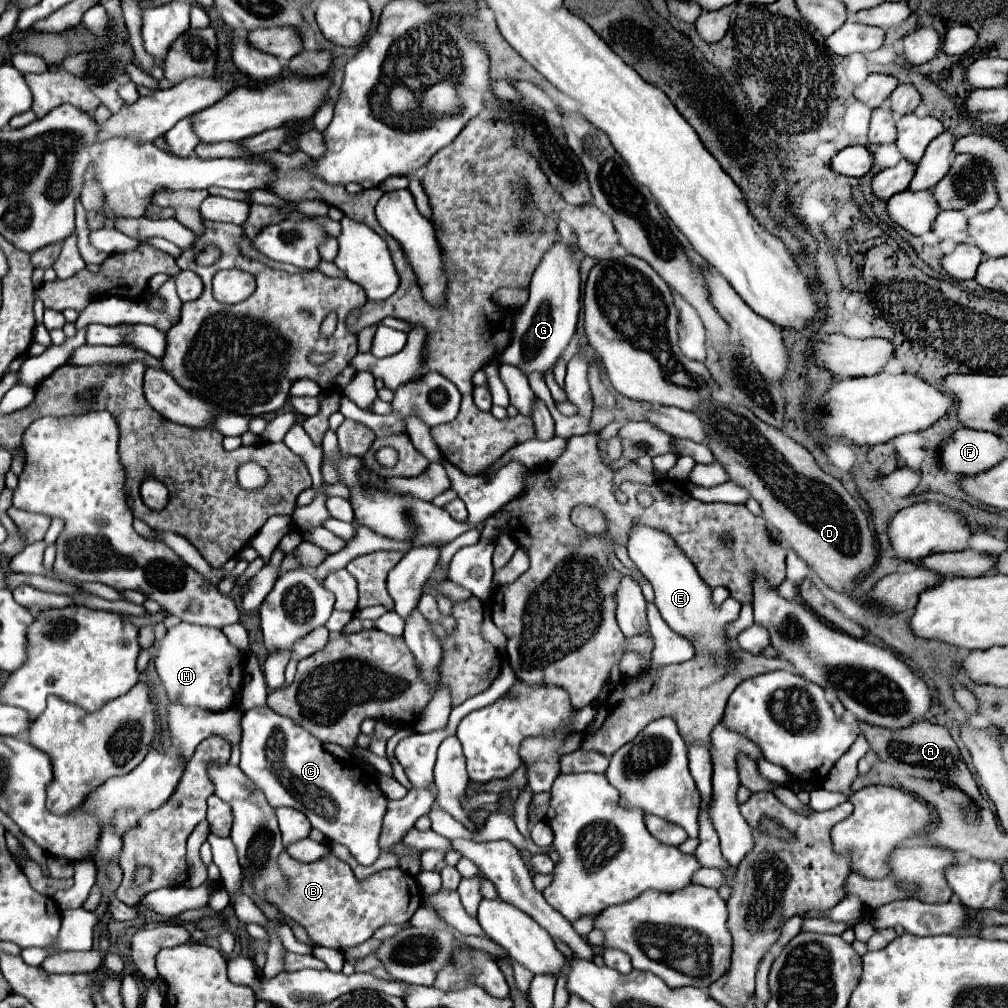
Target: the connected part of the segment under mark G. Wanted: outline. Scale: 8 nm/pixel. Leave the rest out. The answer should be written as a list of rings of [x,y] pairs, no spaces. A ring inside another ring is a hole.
[[[557,239],[539,267],[533,273],[529,285],[529,299],[521,307],[519,315],[513,321],[513,337],[509,347],[503,351],[503,363],[517,365],[523,373],[539,371],[545,373],[553,369],[555,361],[563,355],[567,343],[571,341],[577,325],[577,315],[581,309],[581,279],[579,265],[583,261],[583,253],[577,245],[569,245],[563,239]],[[579,291],[579,295],[577,295]]]

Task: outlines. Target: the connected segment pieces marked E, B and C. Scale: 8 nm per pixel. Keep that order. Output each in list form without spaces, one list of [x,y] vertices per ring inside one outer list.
[[[637,525],[629,533],[627,551],[637,569],[653,585],[655,605],[665,623],[679,635],[687,637],[695,645],[697,653],[713,653],[717,659],[725,659],[733,649],[733,643],[723,637],[723,627],[739,617],[741,603],[729,597],[721,603],[721,607],[713,607],[711,589],[701,581],[693,563],[681,551],[677,551],[675,543],[671,541],[671,537],[667,537],[667,533]]]
[[[283,851],[279,855],[279,869],[287,879],[289,889],[269,889],[265,893],[267,901],[285,917],[297,921],[315,945],[333,947],[339,951],[367,941],[375,929],[387,923],[409,923],[423,901],[423,893],[419,893],[417,881],[399,867],[377,871],[361,881],[353,875],[351,867],[337,859],[333,853],[327,853],[325,859],[315,863],[299,863]]]
[[[269,707],[245,711],[241,741],[241,769],[263,789],[269,805],[293,807],[307,815],[311,825],[331,841],[345,845],[361,865],[371,865],[379,857],[379,833],[387,799],[373,775],[351,761],[339,761],[321,747],[321,741],[303,731],[293,719]]]

